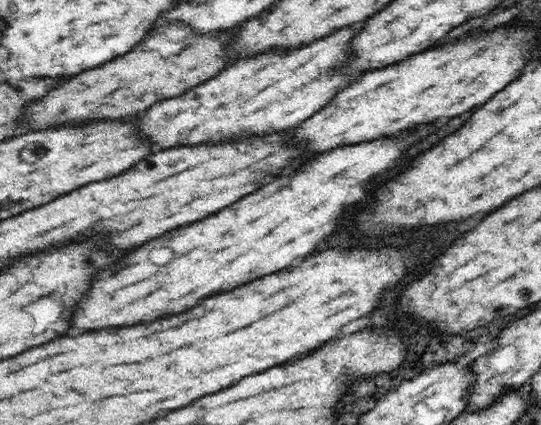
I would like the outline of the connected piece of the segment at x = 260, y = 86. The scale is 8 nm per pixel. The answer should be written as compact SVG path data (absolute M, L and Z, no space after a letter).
M360 26L340 28L332 36L294 50L276 48L258 56L238 60L212 80L190 88L184 96L162 100L140 118L140 134L160 148L188 146L200 142L234 140L242 136L264 136L298 126L314 112L324 108L340 90L356 78L336 72L348 56L348 44Z

